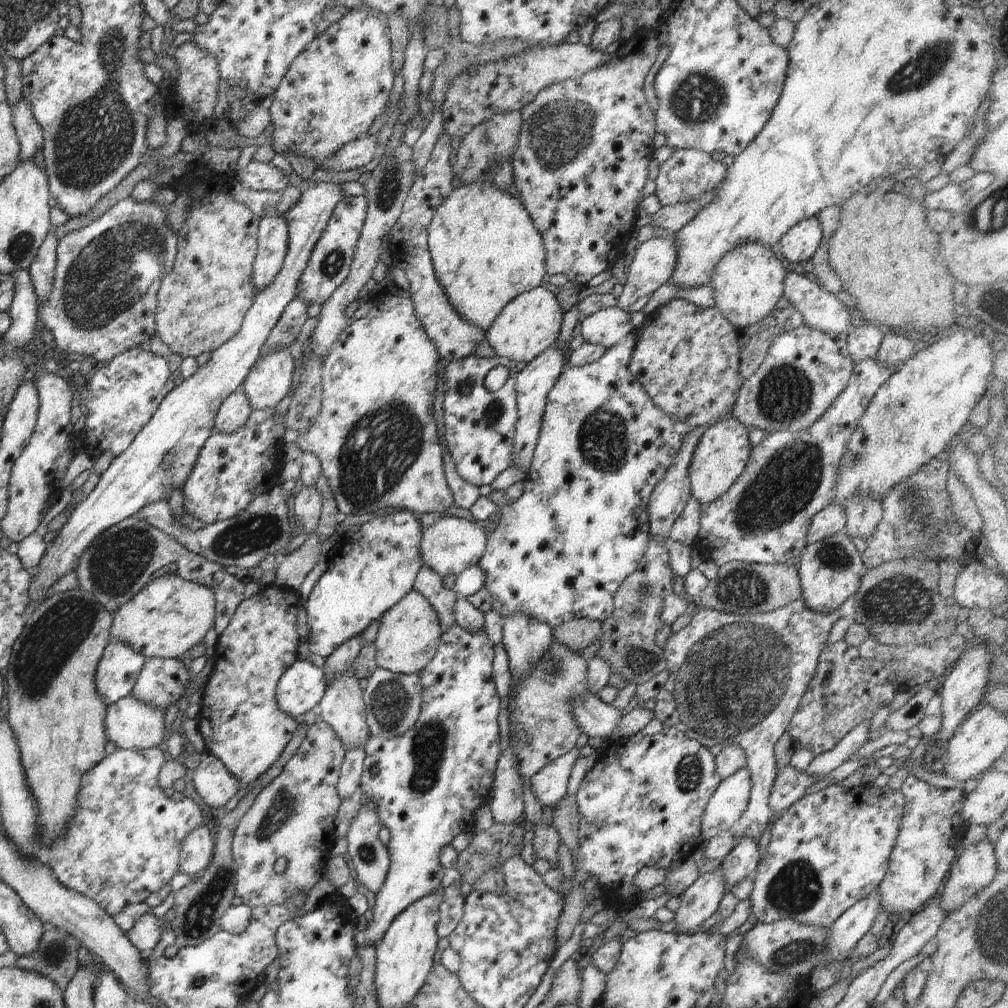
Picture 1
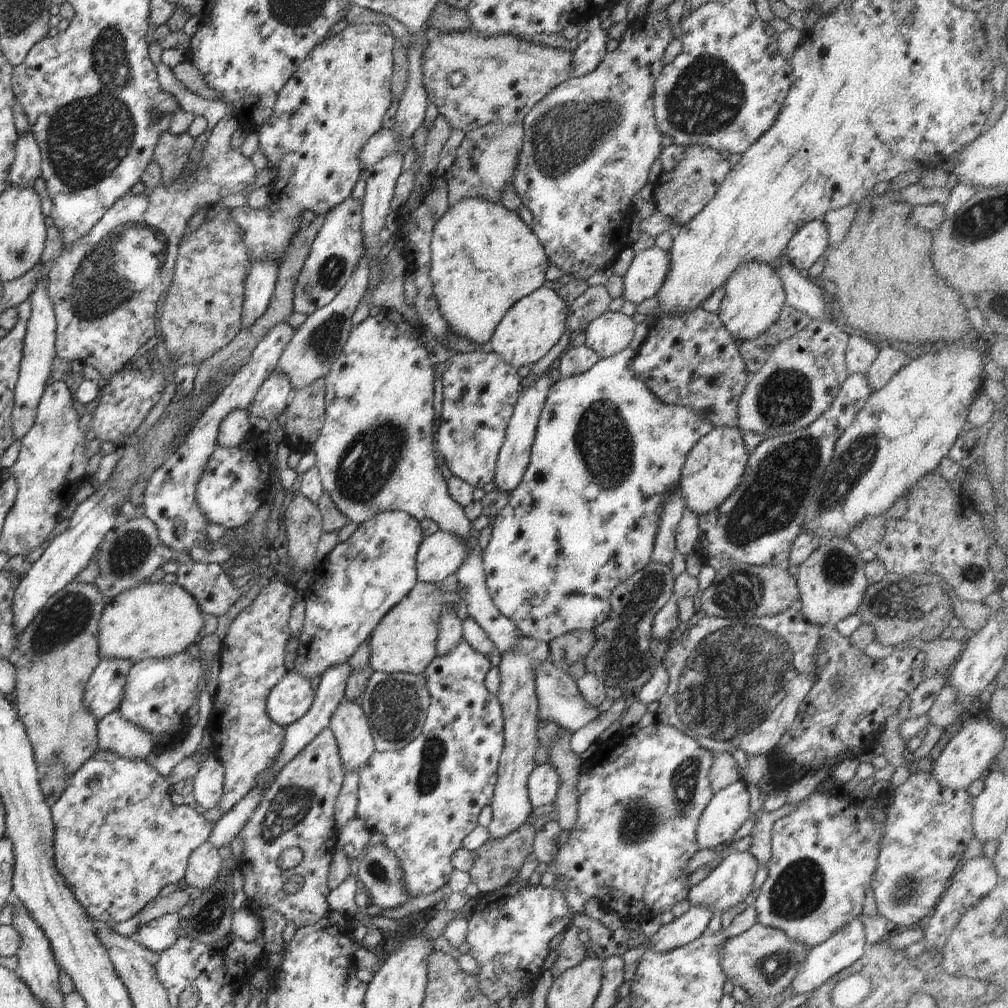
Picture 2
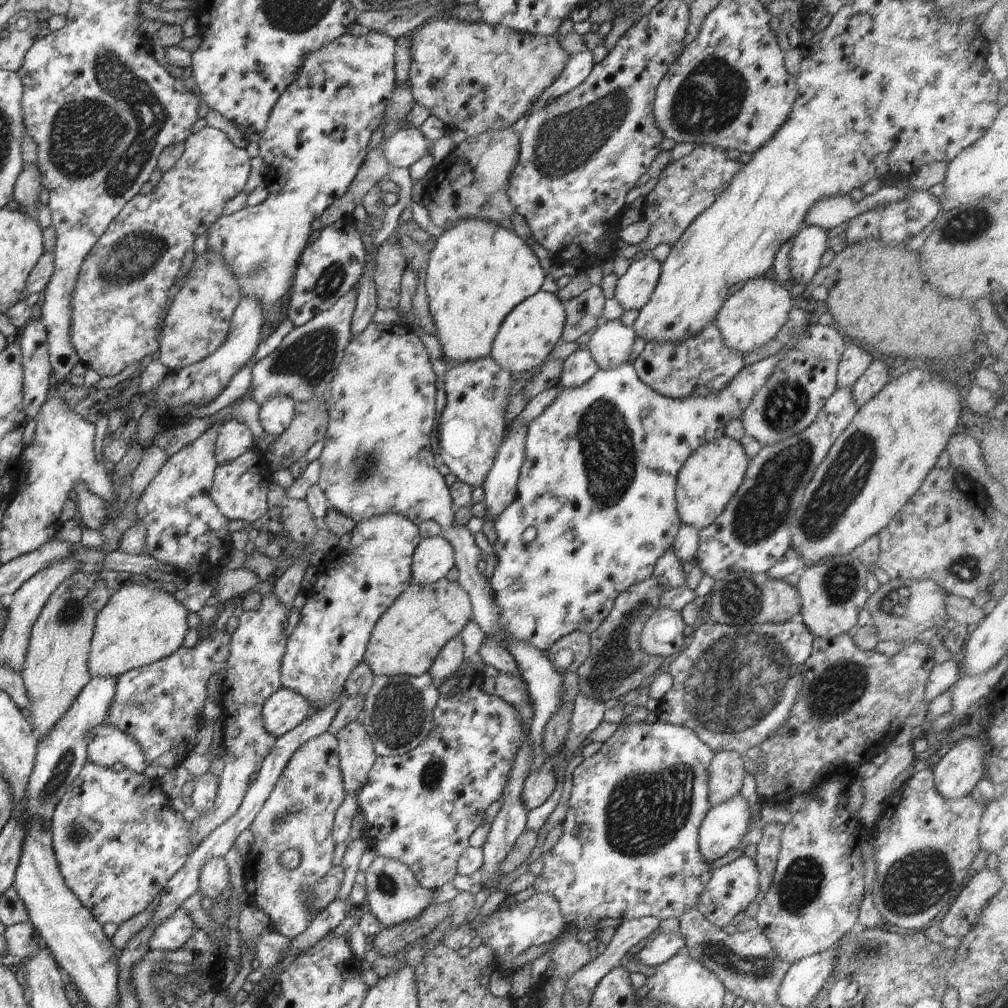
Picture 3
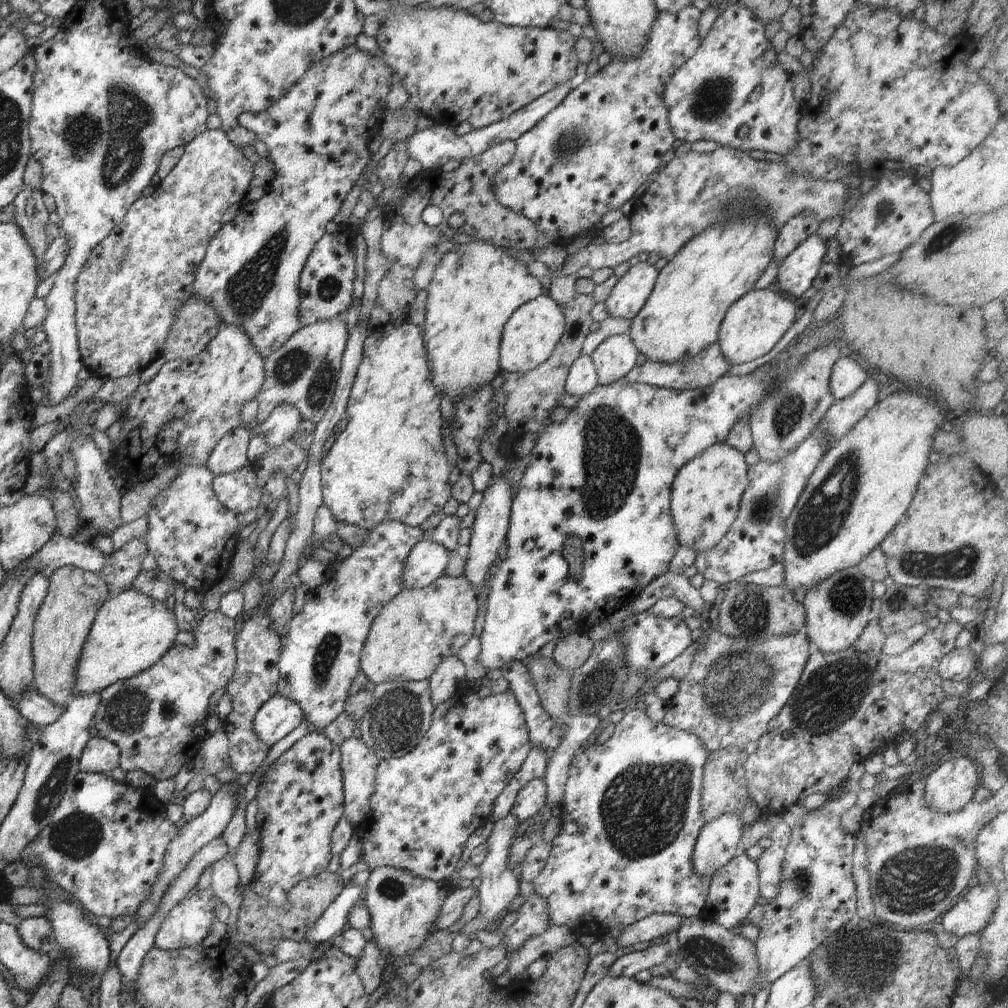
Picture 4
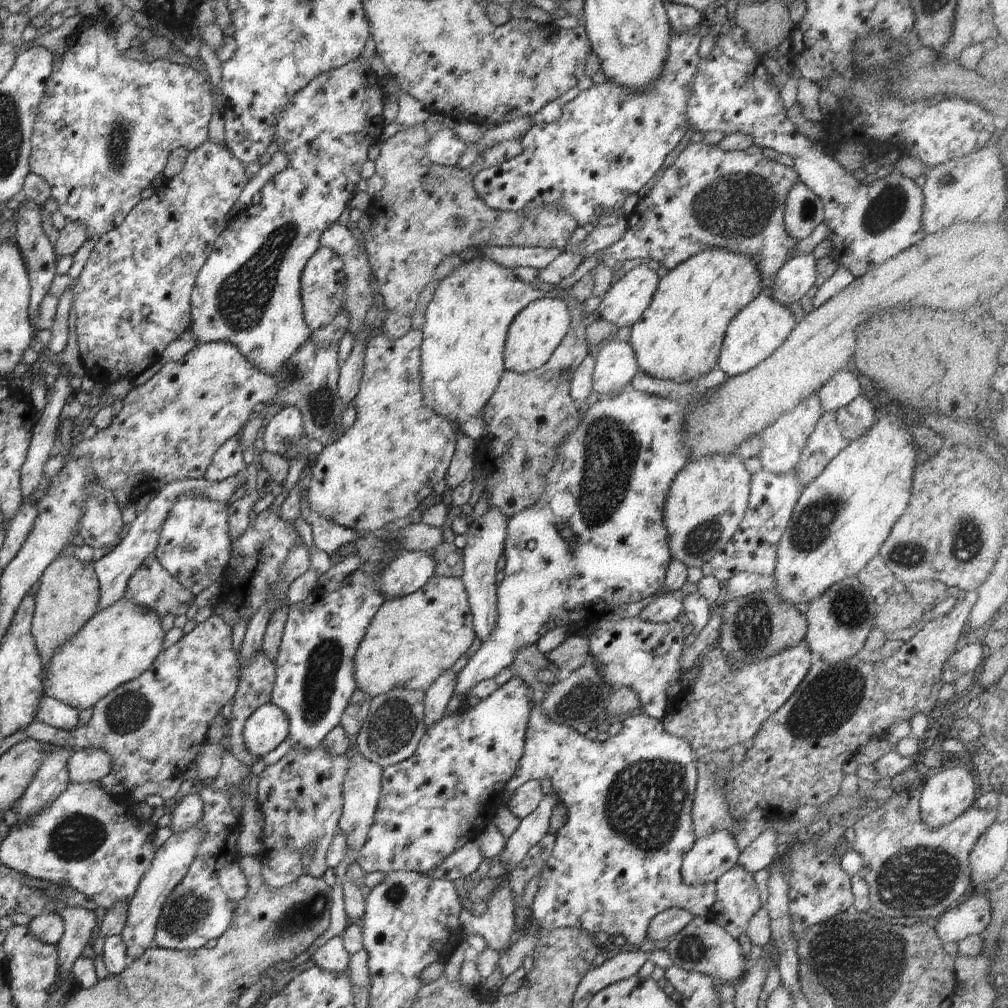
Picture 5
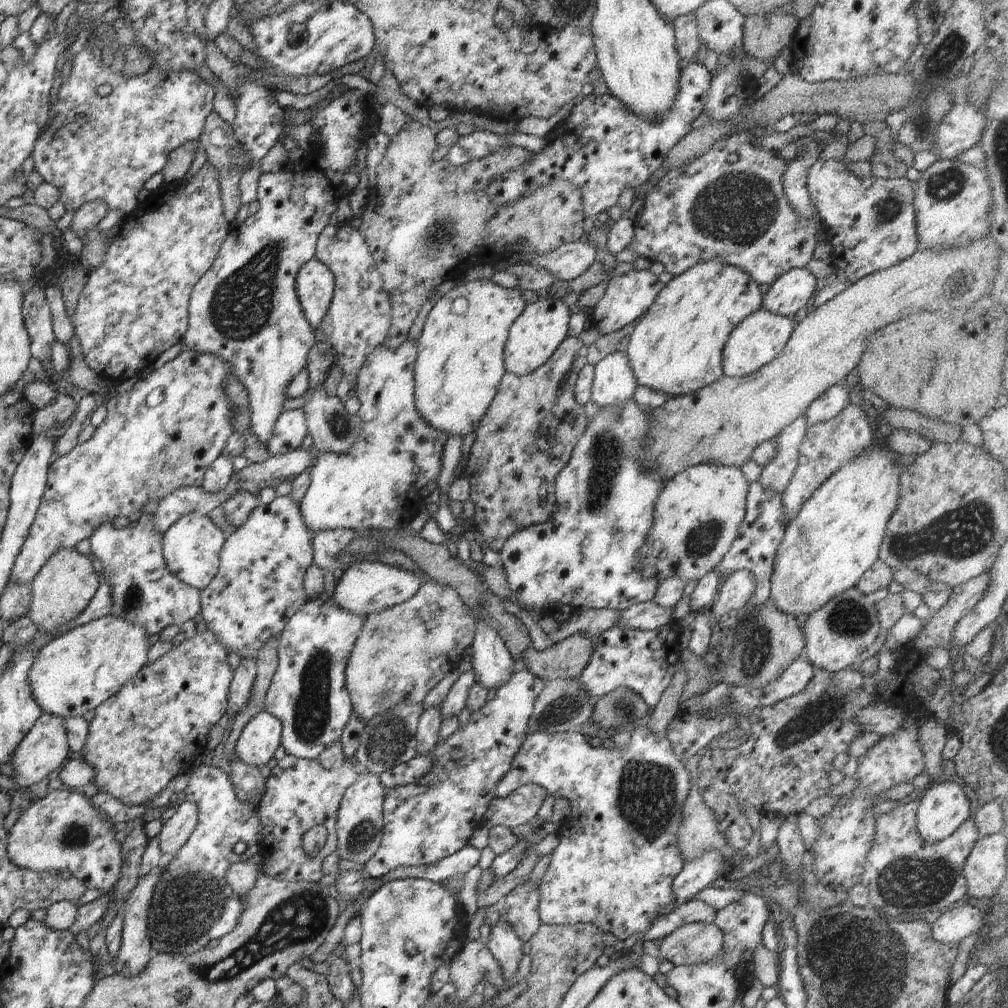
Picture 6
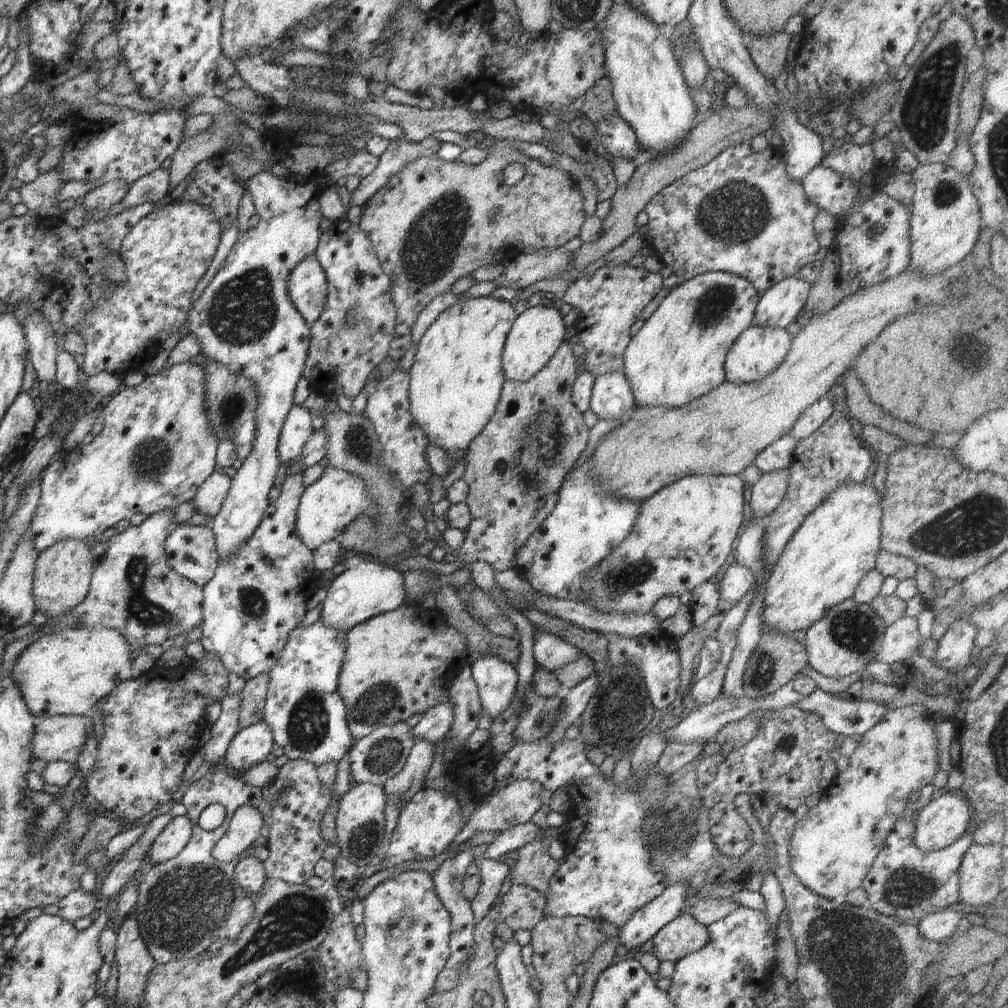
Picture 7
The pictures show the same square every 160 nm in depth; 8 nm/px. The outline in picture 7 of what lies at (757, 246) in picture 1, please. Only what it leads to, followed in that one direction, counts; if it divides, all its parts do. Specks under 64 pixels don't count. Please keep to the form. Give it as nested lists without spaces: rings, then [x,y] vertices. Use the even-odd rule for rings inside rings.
[[[752,324],[731,346],[725,358],[725,380],[734,384],[760,382],[783,362],[793,338],[787,329],[760,327]]]

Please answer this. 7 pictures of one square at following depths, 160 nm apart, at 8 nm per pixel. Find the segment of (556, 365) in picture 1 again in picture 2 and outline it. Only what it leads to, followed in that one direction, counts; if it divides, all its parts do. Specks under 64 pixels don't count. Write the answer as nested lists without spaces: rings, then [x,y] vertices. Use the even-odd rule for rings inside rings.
[[[547,371],[544,372],[537,382],[530,387],[524,388],[519,394],[517,404],[513,409],[513,414],[507,427],[504,443],[497,457],[496,471],[493,477],[496,489],[504,493],[511,494],[523,480],[530,461],[530,450],[534,443],[538,420],[549,389],[553,384],[550,372]]]

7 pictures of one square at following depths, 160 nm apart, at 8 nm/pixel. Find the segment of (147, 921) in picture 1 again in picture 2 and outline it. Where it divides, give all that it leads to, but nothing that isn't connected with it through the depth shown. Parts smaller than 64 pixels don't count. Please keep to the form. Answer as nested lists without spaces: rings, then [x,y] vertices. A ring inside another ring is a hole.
[[[169,913],[161,918],[140,926],[141,946],[154,952],[165,952],[178,941],[182,935],[179,921],[184,913]]]

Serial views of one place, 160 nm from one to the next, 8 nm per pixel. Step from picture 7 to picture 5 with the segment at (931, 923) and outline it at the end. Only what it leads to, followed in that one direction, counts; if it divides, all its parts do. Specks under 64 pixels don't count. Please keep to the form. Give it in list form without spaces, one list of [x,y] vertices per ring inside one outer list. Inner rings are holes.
[[[971,891],[955,908],[940,916],[934,930],[942,943],[958,943],[983,933],[991,924],[991,918],[990,900]]]

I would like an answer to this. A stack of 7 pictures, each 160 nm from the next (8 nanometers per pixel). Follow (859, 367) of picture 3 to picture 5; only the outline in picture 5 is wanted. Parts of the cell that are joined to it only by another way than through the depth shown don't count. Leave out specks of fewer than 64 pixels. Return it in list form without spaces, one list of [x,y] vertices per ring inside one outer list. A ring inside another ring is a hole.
[[[852,368],[838,370],[818,392],[822,410],[831,412],[845,408],[860,395],[858,373]]]

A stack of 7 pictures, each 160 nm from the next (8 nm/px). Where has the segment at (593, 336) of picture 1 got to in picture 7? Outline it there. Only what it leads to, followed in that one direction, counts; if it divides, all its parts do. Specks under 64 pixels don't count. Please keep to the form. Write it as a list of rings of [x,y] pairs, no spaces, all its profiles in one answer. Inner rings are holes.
[[[623,371],[595,378],[591,410],[600,419],[618,420],[628,414],[635,404],[632,389]]]

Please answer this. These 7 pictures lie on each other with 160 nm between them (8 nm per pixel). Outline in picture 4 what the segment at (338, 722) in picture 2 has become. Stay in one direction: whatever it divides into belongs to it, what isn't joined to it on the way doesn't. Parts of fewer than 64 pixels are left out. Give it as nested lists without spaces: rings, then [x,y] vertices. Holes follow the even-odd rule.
[[[353,735],[340,747],[343,777],[344,813],[355,828],[368,816],[368,800],[374,794],[379,759],[359,735]]]

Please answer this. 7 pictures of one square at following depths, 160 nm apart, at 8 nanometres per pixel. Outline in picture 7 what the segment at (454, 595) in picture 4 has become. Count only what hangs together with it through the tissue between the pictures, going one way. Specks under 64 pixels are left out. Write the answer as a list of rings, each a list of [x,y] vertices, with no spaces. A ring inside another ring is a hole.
[[[404,601],[398,608],[380,613],[346,633],[344,662],[339,672],[337,693],[346,707],[346,722],[355,741],[368,736],[377,728],[392,726],[414,714],[424,714],[429,708],[446,702],[446,694],[454,676],[470,659],[467,640],[435,609],[427,609],[421,603],[414,605]]]

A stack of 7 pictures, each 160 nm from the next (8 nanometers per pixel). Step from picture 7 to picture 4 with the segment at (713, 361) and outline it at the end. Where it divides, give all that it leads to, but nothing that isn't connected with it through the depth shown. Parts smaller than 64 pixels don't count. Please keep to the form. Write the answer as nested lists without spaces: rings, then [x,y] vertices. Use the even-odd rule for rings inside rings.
[[[752,216],[748,220],[734,220],[716,224],[702,230],[696,238],[688,240],[680,252],[668,261],[659,272],[656,285],[644,307],[634,318],[628,331],[638,353],[655,362],[680,362],[698,356],[702,350],[710,348],[718,341],[718,330],[728,308],[740,300],[744,294],[755,289],[756,282],[764,274],[769,263],[774,260],[774,246],[780,226],[772,224],[768,216]]]

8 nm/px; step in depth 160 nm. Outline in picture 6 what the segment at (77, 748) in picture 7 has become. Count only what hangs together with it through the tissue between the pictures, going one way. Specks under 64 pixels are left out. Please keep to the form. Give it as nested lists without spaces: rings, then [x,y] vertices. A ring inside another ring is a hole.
[[[43,712],[13,752],[11,761],[16,775],[12,778],[20,785],[21,790],[25,790],[62,766],[62,762],[70,755],[72,754],[63,717]]]

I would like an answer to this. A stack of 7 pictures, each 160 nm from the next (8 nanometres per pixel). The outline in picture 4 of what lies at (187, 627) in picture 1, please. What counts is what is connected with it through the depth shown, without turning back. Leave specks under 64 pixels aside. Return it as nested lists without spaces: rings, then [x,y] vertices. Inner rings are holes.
[[[128,588],[110,596],[98,610],[76,666],[74,692],[102,693],[108,686],[151,668],[172,646],[179,633],[176,616],[165,602]]]

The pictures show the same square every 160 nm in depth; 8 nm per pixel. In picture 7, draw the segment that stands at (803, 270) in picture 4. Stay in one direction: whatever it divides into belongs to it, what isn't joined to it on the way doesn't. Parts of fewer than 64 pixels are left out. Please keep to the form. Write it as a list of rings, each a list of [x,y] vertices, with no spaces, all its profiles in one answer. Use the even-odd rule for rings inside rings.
[[[796,277],[777,282],[759,298],[754,324],[760,327],[786,329],[805,305],[811,283]]]

